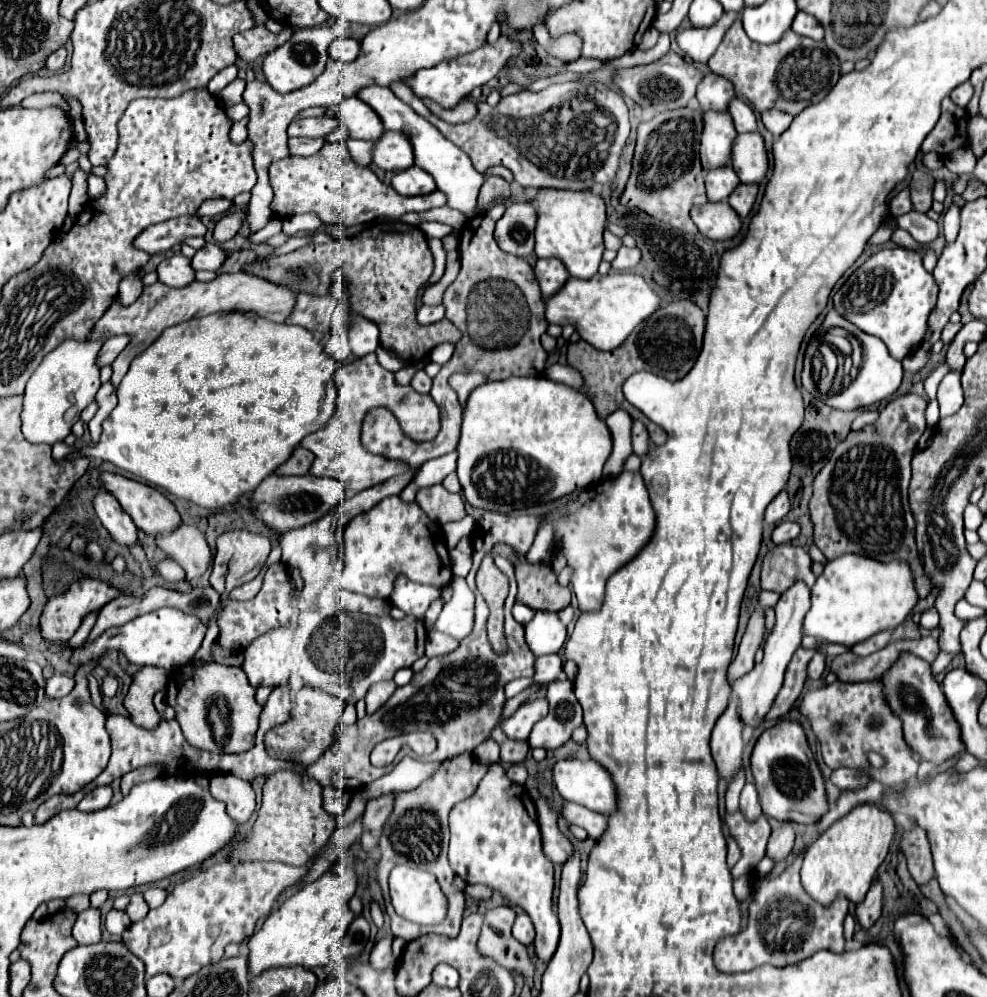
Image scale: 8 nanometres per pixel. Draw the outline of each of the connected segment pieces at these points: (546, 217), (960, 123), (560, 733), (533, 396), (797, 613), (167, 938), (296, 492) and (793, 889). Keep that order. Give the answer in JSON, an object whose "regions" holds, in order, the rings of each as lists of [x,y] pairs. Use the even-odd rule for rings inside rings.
{"regions":[[[[540,189],[534,201],[538,209],[536,225],[536,255],[560,259],[570,277],[590,279],[598,273],[602,261],[602,231],[606,223],[606,207],[600,195],[592,191],[564,191],[564,189]]],[[[950,97],[942,101],[942,115],[936,127],[928,133],[922,143],[922,151],[936,151],[940,155],[948,155],[954,149],[966,145],[966,109],[960,109],[952,103]]],[[[554,681],[548,685],[550,711],[530,733],[530,747],[556,749],[570,741],[572,731],[582,725],[582,707],[574,697],[572,681]]],[[[508,377],[502,381],[486,381],[470,393],[462,413],[462,431],[456,451],[458,477],[466,501],[472,507],[512,513],[528,505],[564,497],[598,481],[612,451],[612,439],[606,423],[596,417],[592,401],[578,389],[554,383],[546,377]]],[[[792,585],[792,589],[784,591],[780,601],[776,603],[776,623],[772,627],[772,631],[766,635],[764,641],[764,659],[744,677],[740,677],[740,681],[734,683],[732,693],[736,693],[736,697],[740,697],[740,717],[744,717],[746,725],[758,725],[760,717],[764,717],[764,713],[768,713],[768,709],[772,707],[772,701],[776,699],[782,681],[784,681],[784,671],[794,655],[794,651],[800,647],[802,643],[802,621],[806,611],[810,609],[810,589],[806,585]]],[[[310,859],[302,867],[292,867],[286,863],[276,863],[276,861],[222,861],[216,863],[214,867],[198,873],[196,877],[180,883],[174,887],[174,891],[166,897],[166,901],[150,909],[148,915],[142,921],[132,923],[124,933],[122,933],[122,945],[128,947],[132,955],[136,955],[144,967],[146,967],[146,979],[166,973],[174,979],[186,979],[194,973],[198,973],[202,967],[208,967],[216,961],[222,959],[224,947],[228,943],[242,943],[248,939],[254,929],[256,921],[260,917],[270,915],[272,905],[276,897],[286,889],[298,883],[314,865],[314,859]]],[[[270,475],[256,487],[252,495],[256,505],[256,515],[278,533],[286,533],[290,529],[298,529],[312,521],[322,519],[336,505],[340,505],[344,497],[346,493],[340,481],[332,477],[314,477],[314,475],[304,475],[304,477]]],[[[800,857],[794,861],[794,865],[790,865],[790,871],[780,873],[774,879],[768,877],[752,877],[754,881],[754,901],[750,903],[750,919],[748,919],[748,927],[732,937],[724,937],[716,949],[714,949],[714,963],[718,969],[726,971],[726,973],[734,973],[734,971],[748,971],[754,969],[758,965],[776,965],[776,967],[784,967],[796,961],[802,961],[806,957],[810,957],[812,953],[826,949],[832,953],[842,953],[844,951],[844,917],[848,913],[848,901],[836,901],[836,905],[830,905],[828,909],[824,909],[822,905],[816,905],[816,901],[812,901],[804,889],[800,889]]]]}

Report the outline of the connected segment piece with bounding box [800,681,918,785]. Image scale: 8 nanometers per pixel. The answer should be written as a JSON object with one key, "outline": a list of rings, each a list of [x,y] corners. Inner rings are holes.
{"outline":[[[834,681],[832,685],[824,685],[818,691],[808,691],[800,705],[802,715],[806,715],[812,723],[814,733],[818,735],[818,741],[822,745],[822,757],[824,763],[830,769],[838,767],[866,767],[866,753],[874,751],[880,753],[888,765],[880,773],[876,773],[876,779],[884,785],[894,785],[900,781],[906,781],[908,777],[914,777],[918,771],[918,761],[912,757],[902,733],[900,733],[900,719],[892,717],[888,713],[888,705],[884,705],[884,697],[880,693],[880,683],[868,681],[868,683],[842,683]],[[836,721],[844,721],[844,729],[834,735],[830,733],[830,727]]]}

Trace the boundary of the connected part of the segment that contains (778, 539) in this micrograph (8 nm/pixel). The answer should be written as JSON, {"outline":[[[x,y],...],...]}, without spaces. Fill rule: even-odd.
{"outline":[[[782,521],[774,533],[772,533],[772,541],[774,543],[788,543],[792,539],[796,539],[800,535],[800,525],[798,523],[790,523],[790,521]]]}

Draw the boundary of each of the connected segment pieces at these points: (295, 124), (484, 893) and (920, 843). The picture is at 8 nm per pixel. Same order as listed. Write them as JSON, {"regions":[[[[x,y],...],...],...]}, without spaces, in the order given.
{"regions":[[[[318,117],[318,119],[294,119],[288,127],[290,137],[326,137],[334,129],[342,129],[342,121],[338,117]]],[[[468,885],[466,887],[466,895],[470,895],[476,901],[488,901],[492,891],[488,887],[484,887],[484,885]]],[[[912,827],[904,831],[902,851],[906,853],[908,859],[908,871],[912,879],[918,885],[926,885],[934,879],[934,867],[932,867],[932,855],[930,855],[930,845],[926,839],[926,833],[920,827]]]]}

